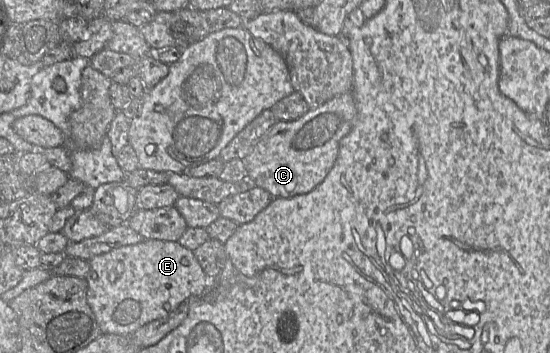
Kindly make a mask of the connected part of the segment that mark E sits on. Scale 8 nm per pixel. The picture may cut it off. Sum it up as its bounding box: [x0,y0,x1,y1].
[87,239,210,335]

